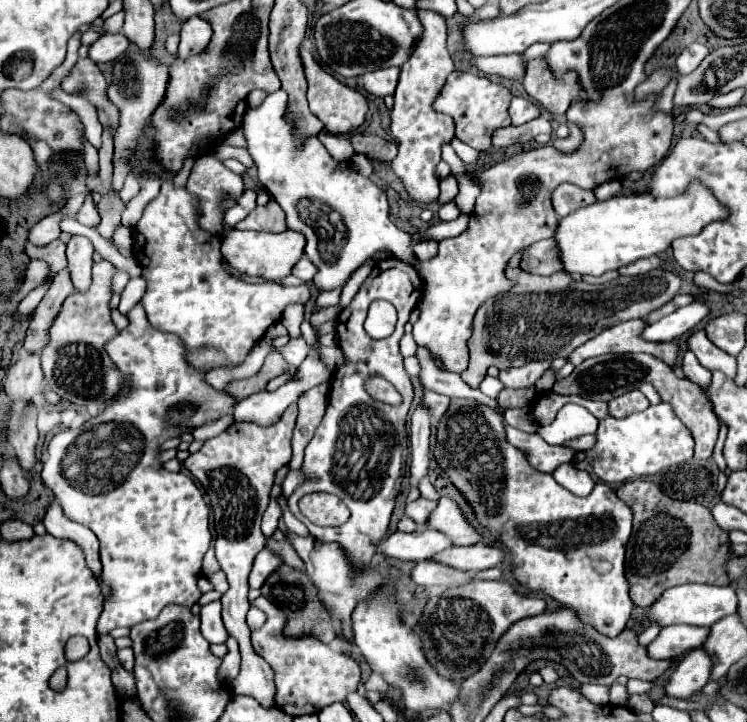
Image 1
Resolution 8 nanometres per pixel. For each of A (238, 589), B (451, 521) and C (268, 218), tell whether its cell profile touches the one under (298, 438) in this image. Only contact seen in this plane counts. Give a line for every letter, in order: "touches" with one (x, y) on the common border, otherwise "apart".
A: touches (292, 433)
B: apart
C: apart

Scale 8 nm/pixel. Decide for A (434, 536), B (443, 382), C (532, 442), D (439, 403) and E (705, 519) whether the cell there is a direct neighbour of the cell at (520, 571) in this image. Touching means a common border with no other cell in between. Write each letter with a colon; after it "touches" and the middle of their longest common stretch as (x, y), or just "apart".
A: apart
B: touches (475, 401)
C: touches (509, 441)
D: touches (446, 411)
E: touches (627, 544)

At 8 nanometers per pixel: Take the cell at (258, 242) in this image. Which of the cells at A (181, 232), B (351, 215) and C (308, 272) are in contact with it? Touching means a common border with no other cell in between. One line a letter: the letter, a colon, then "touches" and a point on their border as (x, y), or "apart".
A: touches (220, 247)
B: touches (304, 237)
C: touches (295, 263)

